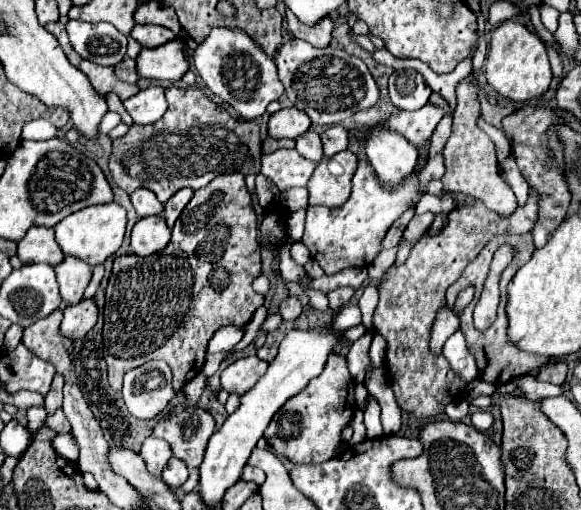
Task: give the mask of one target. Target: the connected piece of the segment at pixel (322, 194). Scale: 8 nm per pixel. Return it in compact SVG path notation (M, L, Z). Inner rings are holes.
M349 149L333 155L333 157L323 157L323 161L317 165L313 177L309 179L309 205L325 205L325 207L339 207L349 199L351 193L351 177L357 169L357 155L351 153Z

